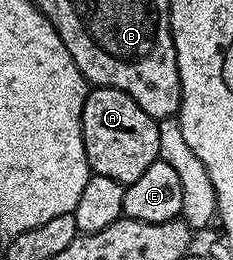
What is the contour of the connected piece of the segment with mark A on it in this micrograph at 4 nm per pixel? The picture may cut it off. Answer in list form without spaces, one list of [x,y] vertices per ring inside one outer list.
[[[94,86],[83,105],[81,136],[92,174],[129,184],[159,158],[158,120],[152,119],[130,95],[114,87]]]

